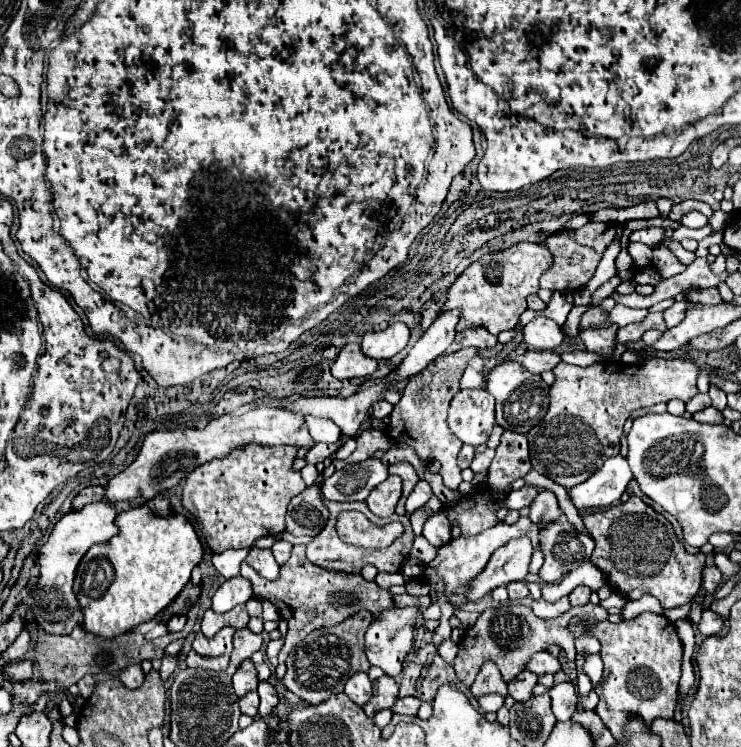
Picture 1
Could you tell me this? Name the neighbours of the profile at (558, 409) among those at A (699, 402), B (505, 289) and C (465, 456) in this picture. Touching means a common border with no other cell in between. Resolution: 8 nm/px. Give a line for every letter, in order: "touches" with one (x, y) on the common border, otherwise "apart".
A: touches (692, 397)
B: apart
C: apart

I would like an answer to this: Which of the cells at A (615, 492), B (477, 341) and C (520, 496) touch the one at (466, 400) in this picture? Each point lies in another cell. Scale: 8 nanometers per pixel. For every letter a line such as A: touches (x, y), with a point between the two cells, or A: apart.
A: apart
B: apart
C: apart

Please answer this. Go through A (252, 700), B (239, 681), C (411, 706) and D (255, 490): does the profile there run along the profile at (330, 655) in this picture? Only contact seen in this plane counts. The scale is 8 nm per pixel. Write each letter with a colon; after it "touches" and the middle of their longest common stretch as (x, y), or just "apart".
A: apart
B: apart
C: apart
D: apart

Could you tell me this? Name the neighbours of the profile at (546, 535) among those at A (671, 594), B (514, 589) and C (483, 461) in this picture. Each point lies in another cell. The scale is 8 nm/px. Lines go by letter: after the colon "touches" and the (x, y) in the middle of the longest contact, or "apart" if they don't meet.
A: touches (595, 544)
B: apart
C: apart

